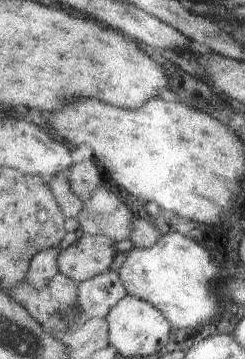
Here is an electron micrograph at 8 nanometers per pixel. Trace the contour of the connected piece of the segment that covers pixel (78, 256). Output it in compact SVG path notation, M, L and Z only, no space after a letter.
M85 234L66 249L61 250L60 271L81 283L109 272L120 253L114 237Z

